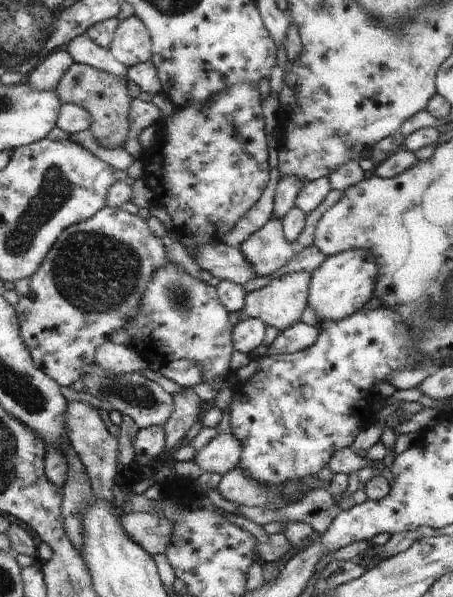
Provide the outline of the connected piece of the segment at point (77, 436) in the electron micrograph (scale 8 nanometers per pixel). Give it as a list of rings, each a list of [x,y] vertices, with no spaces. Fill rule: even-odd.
[[[69,401],[66,408],[64,428],[66,429],[66,436],[86,464],[96,496],[113,502],[113,498],[115,498],[113,486],[117,484],[115,478],[117,478],[120,470],[118,467],[119,443],[118,439],[107,430],[99,410],[87,402]]]

